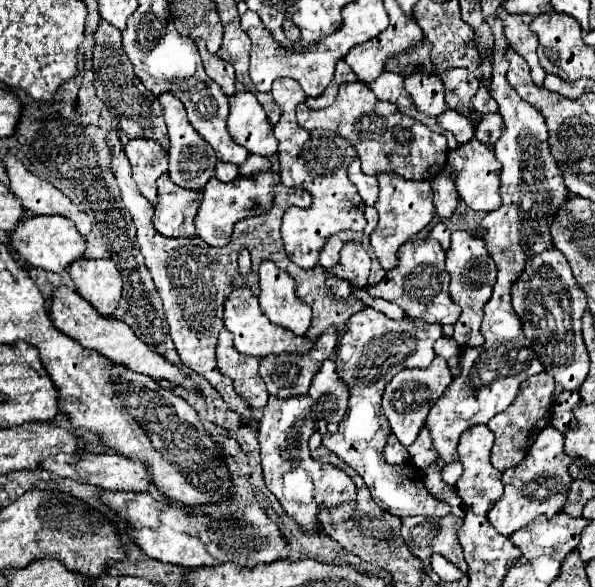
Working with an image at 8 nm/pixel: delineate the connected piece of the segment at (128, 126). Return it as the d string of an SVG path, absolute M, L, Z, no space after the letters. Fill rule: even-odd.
M100 22L96 30L96 46L94 46L94 72L96 72L96 94L104 100L106 106L110 106L112 116L118 120L120 130L128 138L148 138L158 140L160 146L168 148L168 130L162 114L162 106L158 102L158 96L152 96L140 80L136 78L132 64L122 48L122 36L120 30L110 26L108 22Z

